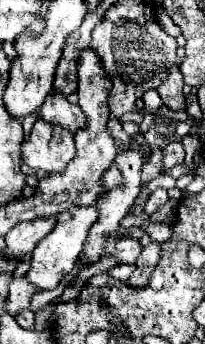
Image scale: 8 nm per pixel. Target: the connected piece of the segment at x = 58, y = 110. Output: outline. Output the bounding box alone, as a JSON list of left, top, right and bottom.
[40,89,86,133]

